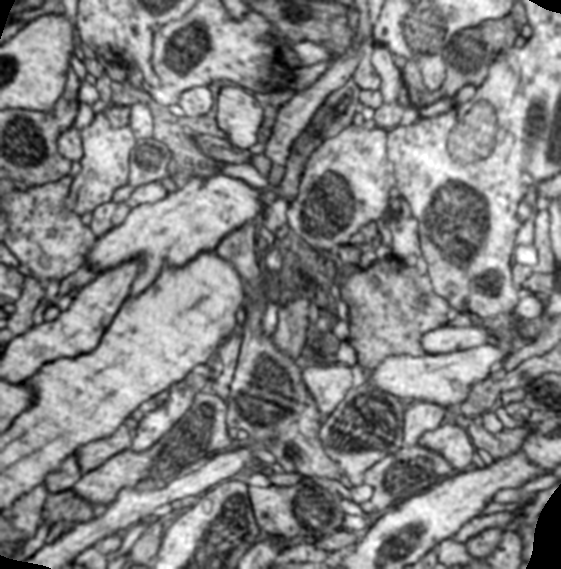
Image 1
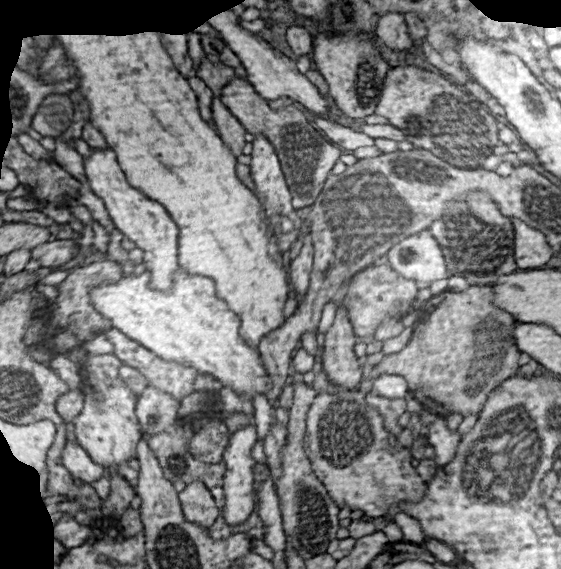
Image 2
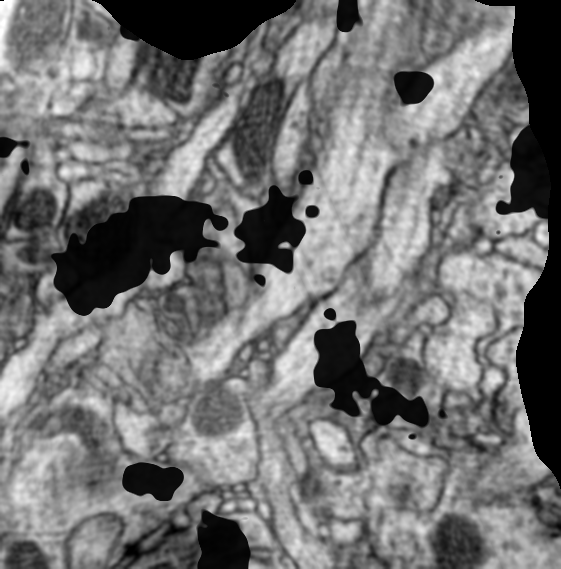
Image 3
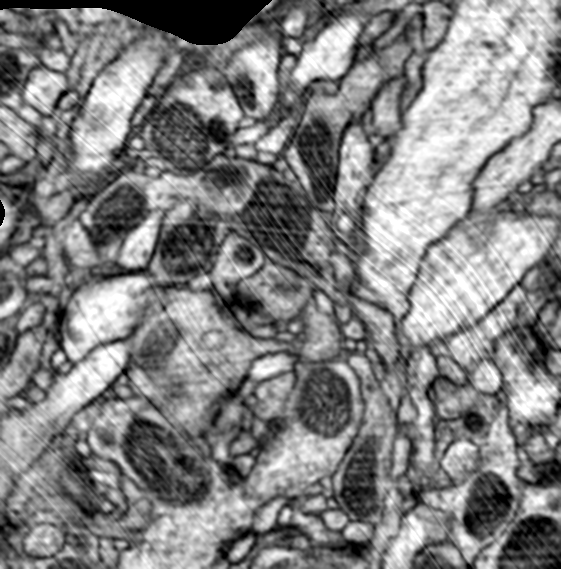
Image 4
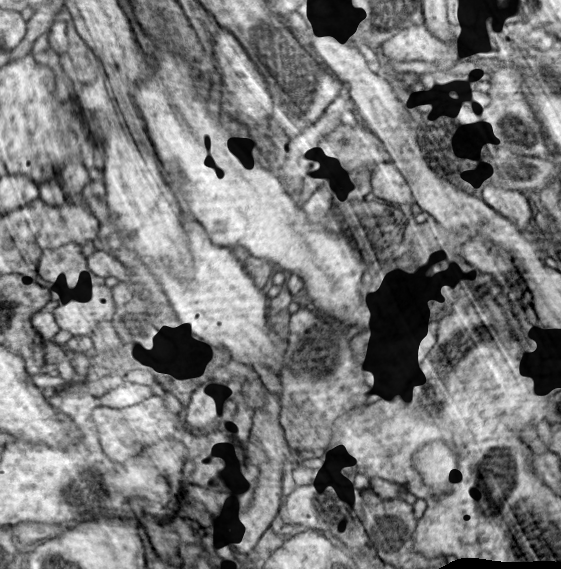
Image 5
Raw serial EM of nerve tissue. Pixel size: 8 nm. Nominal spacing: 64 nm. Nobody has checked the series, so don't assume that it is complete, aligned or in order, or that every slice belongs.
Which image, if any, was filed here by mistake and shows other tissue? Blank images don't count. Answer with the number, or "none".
none

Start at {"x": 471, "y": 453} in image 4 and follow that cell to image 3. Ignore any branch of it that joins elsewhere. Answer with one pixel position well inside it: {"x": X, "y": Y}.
{"x": 370, "y": 443}

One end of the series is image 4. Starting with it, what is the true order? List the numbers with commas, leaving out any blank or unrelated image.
4, 2, 1, 3, 5

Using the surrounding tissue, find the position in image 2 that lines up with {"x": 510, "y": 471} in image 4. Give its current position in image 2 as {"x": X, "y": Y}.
{"x": 148, "y": 524}

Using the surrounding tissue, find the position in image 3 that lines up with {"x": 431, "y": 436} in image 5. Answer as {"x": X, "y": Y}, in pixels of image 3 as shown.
{"x": 98, "y": 512}

